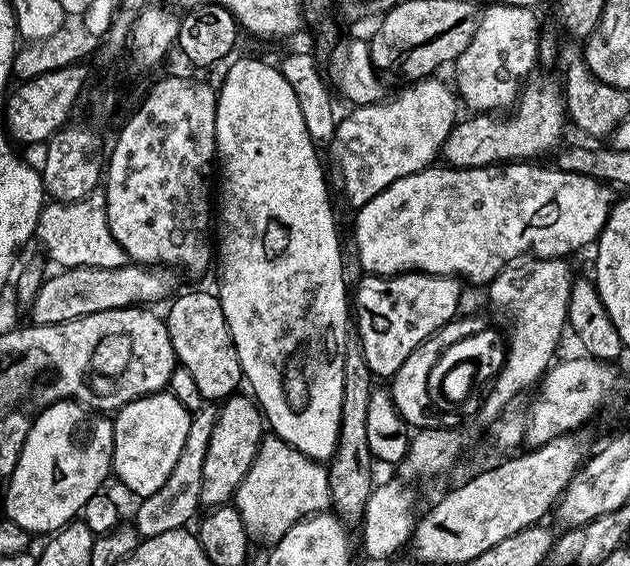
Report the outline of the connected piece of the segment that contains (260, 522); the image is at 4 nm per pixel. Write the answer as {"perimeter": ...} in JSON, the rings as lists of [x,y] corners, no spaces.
{"perimeter":[[[263,438],[256,461],[252,461],[252,469],[248,469],[244,481],[240,481],[240,489],[236,489],[232,503],[238,508],[251,540],[263,539],[266,545],[276,544],[292,525],[311,515],[321,515],[331,506],[328,470],[319,460],[308,458],[282,439]]]}

